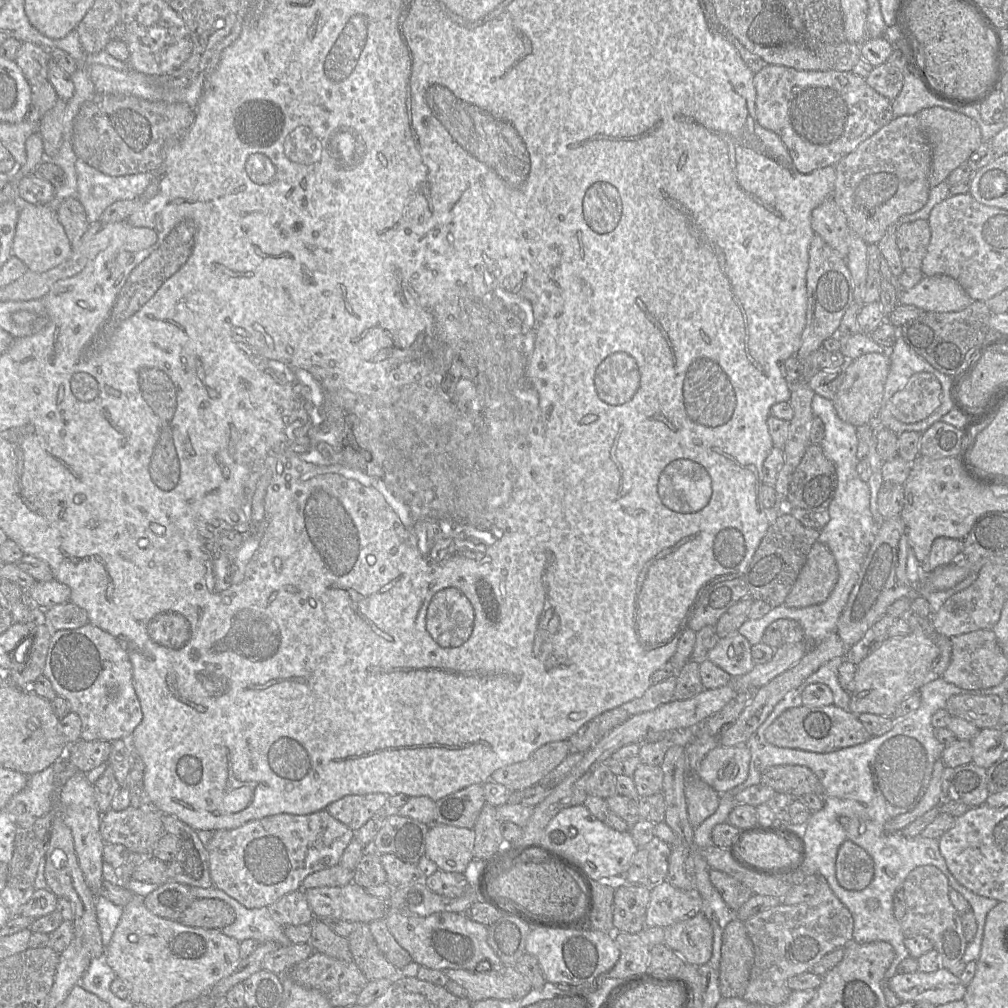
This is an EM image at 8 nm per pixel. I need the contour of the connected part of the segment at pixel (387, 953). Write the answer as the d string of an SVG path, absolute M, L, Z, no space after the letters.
M384 919L369 923L369 929L380 951L397 969L402 969L413 962L408 951L401 947L390 933Z

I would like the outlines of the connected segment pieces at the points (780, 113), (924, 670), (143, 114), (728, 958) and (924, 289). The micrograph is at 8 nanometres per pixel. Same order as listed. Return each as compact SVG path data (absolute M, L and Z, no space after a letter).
M768 64L754 74L754 86L758 123L780 137L792 158L793 165L802 173L809 173L825 166L835 166L894 118L892 101L880 95L864 78L851 71L804 71Z
M909 611L905 621L911 632L903 637L891 637L881 642L858 665L853 681L848 686L848 710L855 715L870 713L893 718L901 702L912 693L942 676L950 664L950 638L934 629L930 617L920 617Z
M96 93L85 101L73 123L72 148L78 159L110 176L124 176L156 171L163 164L169 149L178 143L195 121L195 110L187 103L149 101L132 95Z
M733 918L722 935L719 984L722 998L742 998L754 962L754 947L744 922Z
M948 275L924 276L911 289L899 291L898 302L924 311L956 312L975 300L962 286Z

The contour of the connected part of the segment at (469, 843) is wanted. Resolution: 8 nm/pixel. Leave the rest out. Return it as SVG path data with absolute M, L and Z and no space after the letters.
M434 823L429 825L424 855L440 870L469 873L474 861L474 841L473 829Z

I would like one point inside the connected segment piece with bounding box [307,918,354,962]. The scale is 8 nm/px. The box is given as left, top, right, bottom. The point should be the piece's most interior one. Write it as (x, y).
(323, 940)

